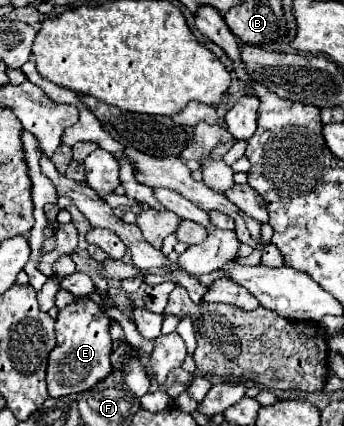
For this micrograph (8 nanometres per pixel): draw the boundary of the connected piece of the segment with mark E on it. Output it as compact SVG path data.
M77 298L73 304L67 304L65 308L59 310L55 322L55 348L49 354L49 366L47 366L47 392L51 398L85 392L97 382L101 382L107 376L107 372L111 372L113 366L109 356L113 352L113 340L109 336L109 326L111 326L111 316L107 314L107 310L89 298Z

